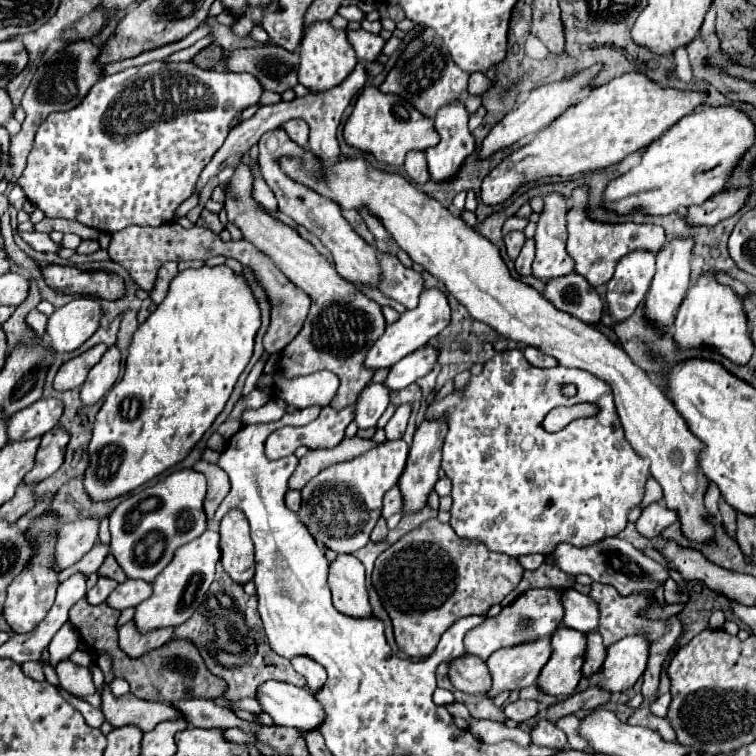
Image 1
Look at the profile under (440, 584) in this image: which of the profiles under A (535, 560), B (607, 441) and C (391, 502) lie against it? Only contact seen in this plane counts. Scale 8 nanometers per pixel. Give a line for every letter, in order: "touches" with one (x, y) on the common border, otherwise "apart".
A: touches (520, 564)
B: touches (480, 541)
C: apart

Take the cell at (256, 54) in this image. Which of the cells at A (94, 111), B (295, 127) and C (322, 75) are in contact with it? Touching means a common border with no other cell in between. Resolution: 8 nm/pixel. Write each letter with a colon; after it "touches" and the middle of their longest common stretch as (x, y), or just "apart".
A: touches (249, 74)
B: apart
C: touches (298, 66)

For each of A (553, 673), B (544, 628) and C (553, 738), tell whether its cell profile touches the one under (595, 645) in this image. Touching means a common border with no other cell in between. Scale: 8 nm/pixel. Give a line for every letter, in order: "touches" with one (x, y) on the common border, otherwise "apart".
A: touches (584, 656)
B: apart
C: apart

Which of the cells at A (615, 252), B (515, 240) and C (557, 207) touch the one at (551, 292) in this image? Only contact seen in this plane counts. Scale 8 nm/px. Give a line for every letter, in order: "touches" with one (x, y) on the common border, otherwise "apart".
A: touches (584, 278)
B: apart
C: touches (558, 276)

